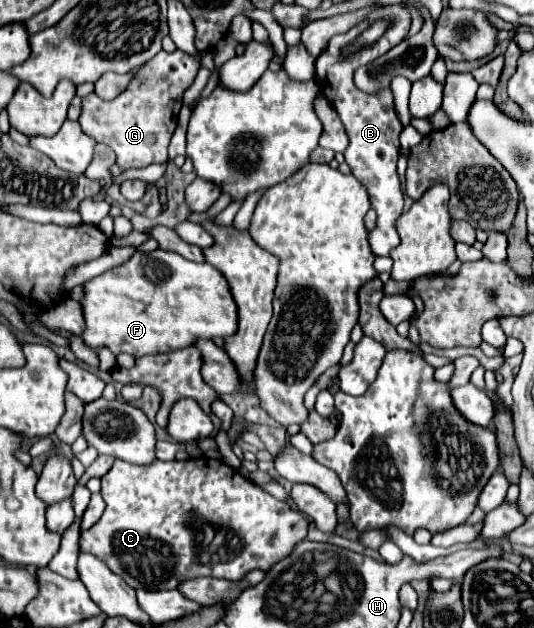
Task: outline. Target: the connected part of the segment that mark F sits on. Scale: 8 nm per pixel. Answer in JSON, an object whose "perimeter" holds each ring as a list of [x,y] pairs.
{"perimeter":[[[136,251],[126,263],[90,279],[84,283],[84,297],[80,301],[86,329],[82,333],[84,345],[90,349],[108,347],[114,355],[128,353],[142,357],[150,353],[170,353],[176,349],[190,347],[194,339],[230,337],[238,329],[236,303],[230,295],[230,287],[222,273],[208,263],[192,263],[172,251]]]}

